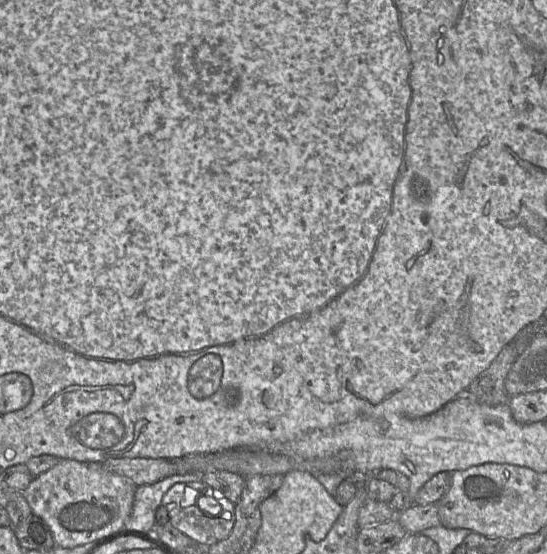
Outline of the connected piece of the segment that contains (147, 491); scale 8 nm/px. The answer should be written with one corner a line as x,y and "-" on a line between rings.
200,473
172,475
153,484
137,486
134,496
132,512
130,516
125,520
124,527
127,529
132,529
136,532
157,536
157,534
153,530
156,526
156,510
160,505
162,505
163,496
176,483
188,483
196,481
201,481

